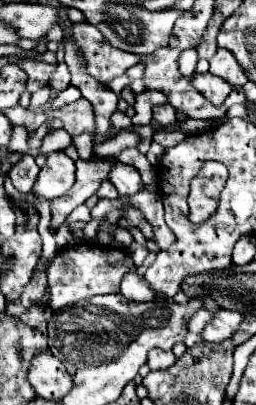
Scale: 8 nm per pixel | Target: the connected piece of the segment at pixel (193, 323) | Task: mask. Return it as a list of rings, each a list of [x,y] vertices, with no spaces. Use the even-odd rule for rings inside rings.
[[[201,309],[197,315],[193,315],[193,319],[189,319],[189,331],[191,333],[203,333],[203,329],[205,329],[205,325],[211,321],[211,313],[207,311],[207,309]]]

